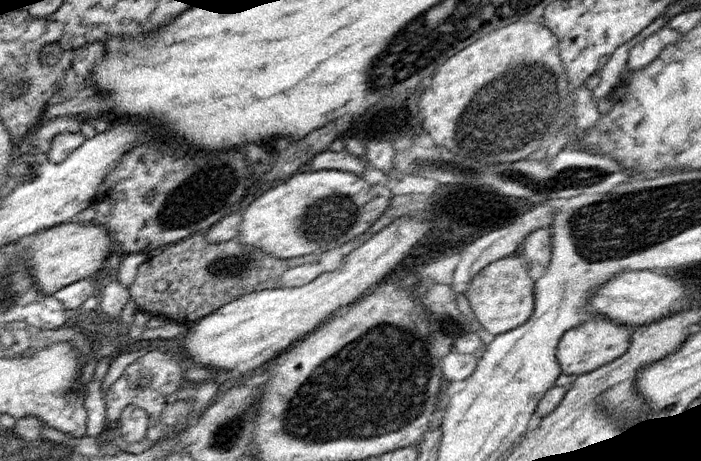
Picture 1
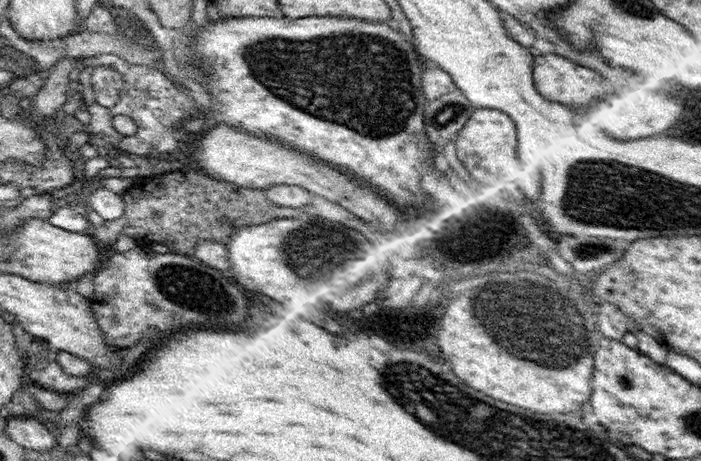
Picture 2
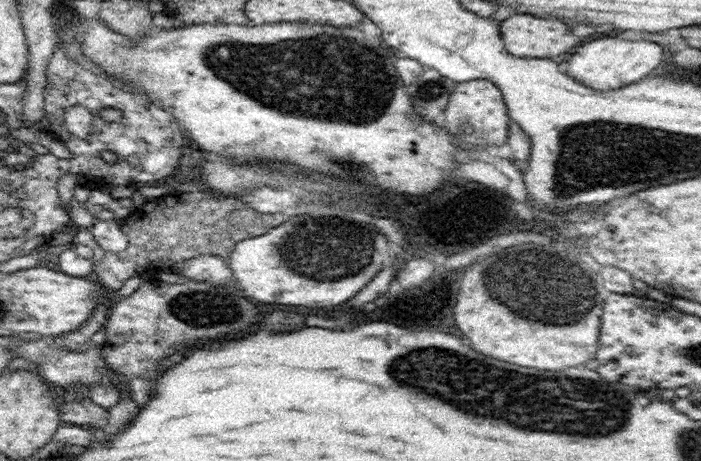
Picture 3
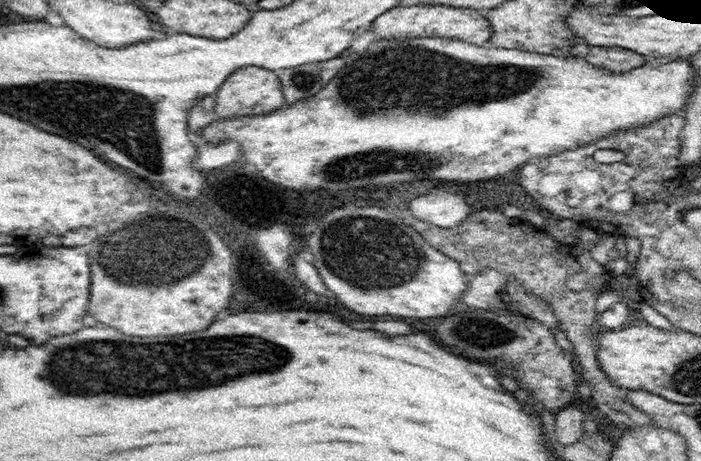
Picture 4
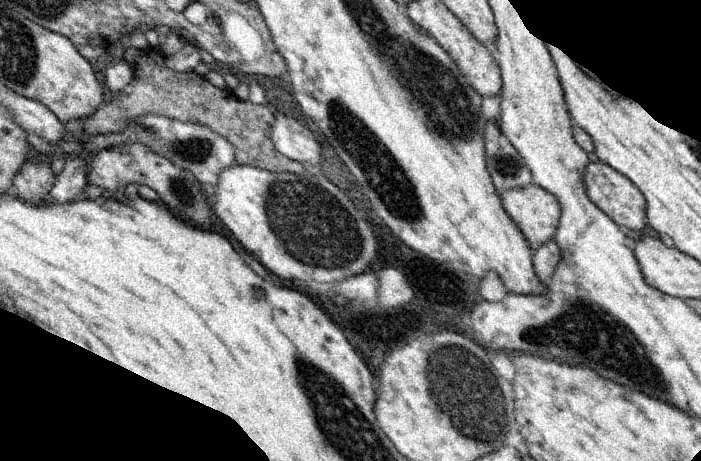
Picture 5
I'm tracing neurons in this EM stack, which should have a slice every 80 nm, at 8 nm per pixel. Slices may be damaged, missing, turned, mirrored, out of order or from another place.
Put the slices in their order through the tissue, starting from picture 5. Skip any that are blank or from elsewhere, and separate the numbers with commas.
5, 4, 3, 2, 1

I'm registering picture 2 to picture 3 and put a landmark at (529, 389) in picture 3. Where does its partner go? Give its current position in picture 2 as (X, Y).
(505, 426)

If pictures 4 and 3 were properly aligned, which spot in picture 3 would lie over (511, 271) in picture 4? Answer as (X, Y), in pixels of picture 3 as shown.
(180, 242)

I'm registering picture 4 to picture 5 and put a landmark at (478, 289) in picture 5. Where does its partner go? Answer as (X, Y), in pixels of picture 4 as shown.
(222, 173)

